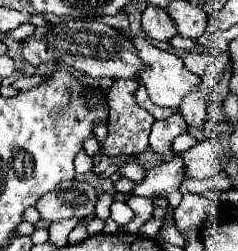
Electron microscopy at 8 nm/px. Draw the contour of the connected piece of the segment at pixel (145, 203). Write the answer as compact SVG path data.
M130 196L126 204L134 210L136 216L134 216L126 226L122 226L122 232L138 234L140 226L152 218L152 212L154 212L156 206L152 204L152 198L142 198L142 196Z

